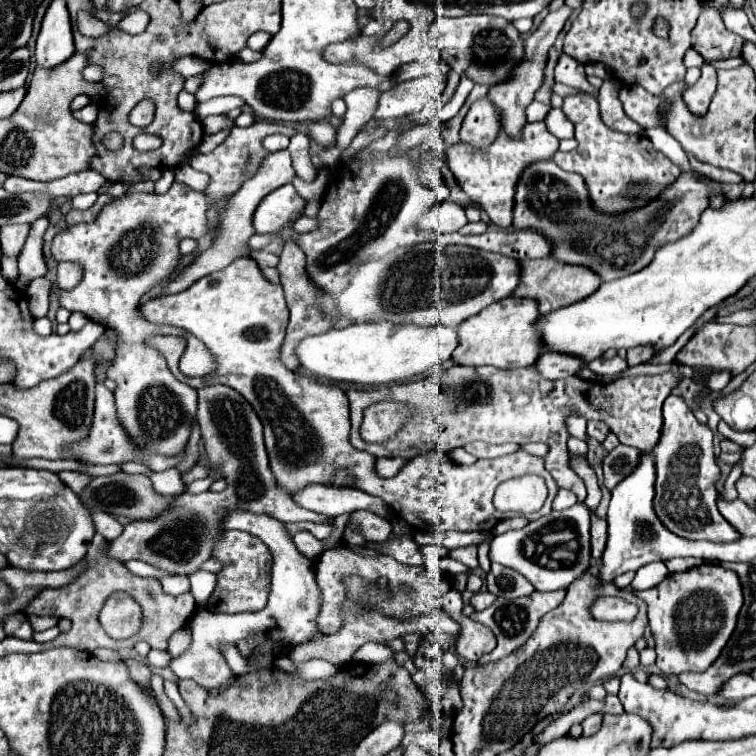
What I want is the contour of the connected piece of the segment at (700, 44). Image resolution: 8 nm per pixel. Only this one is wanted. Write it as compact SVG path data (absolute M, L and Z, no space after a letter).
M712 6L702 8L692 30L692 48L702 54L704 60L740 56L742 42L742 36L726 30L718 10L714 10Z

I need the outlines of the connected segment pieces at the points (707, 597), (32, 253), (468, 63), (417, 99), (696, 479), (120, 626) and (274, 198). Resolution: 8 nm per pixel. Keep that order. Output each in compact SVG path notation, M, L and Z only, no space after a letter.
M702 564L686 572L668 574L658 586L636 592L636 596L648 604L658 654L656 666L662 674L704 672L726 646L744 602L740 578L720 564Z
M38 218L32 224L32 230L20 250L18 256L19 276L15 282L15 286L23 291L23 287L27 287L35 278L46 276L48 266L44 260L44 252L42 252L42 236L44 230L48 228L48 220L46 218Z
M462 16L462 18L436 18L430 24L430 36L436 40L440 56L448 66L472 78L476 84L498 84L506 80L512 66L522 58L522 38L520 32L504 18L496 16Z
M424 76L408 82L400 82L394 88L386 90L378 98L378 106L374 110L376 120L396 120L422 110L422 106L438 98L444 92L446 76Z
M670 394L664 402L664 434L654 450L656 458L656 496L654 512L660 522L676 536L686 540L708 540L716 544L734 542L740 532L716 508L716 480L720 468L714 458L712 430L702 426L682 396Z
M114 592L100 610L99 622L114 639L126 639L140 630L140 606L126 592Z
M284 184L278 190L270 192L256 208L252 226L256 234L268 234L282 228L296 210L304 208L304 200L298 196L292 184Z

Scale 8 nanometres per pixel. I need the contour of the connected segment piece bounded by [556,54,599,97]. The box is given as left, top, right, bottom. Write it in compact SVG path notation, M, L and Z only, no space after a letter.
M562 54L558 64L562 66L562 76L556 82L562 82L562 84L568 84L572 88L581 89L594 97L598 96L599 89L588 82L587 75L584 74L584 66L580 62L576 62L574 58L568 58L566 54Z

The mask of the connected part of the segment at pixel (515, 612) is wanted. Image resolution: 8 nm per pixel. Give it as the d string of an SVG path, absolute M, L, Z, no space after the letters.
M560 588L560 590L552 590L552 592L540 592L540 590L534 590L530 596L522 596L522 598L516 598L516 600L506 600L506 598L498 598L492 606L488 606L486 610L482 612L474 612L470 618L488 626L494 634L496 634L496 648L488 654L484 654L484 658L478 660L478 664L486 664L486 662L494 662L494 660L500 660L508 654L512 654L514 650L518 650L526 640L528 636L536 630L540 618L554 610L566 596L566 588Z

